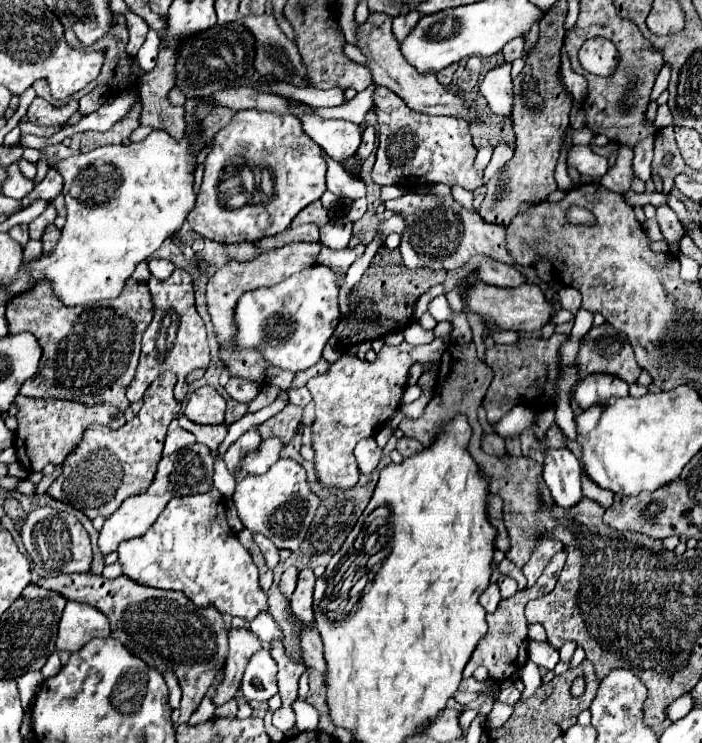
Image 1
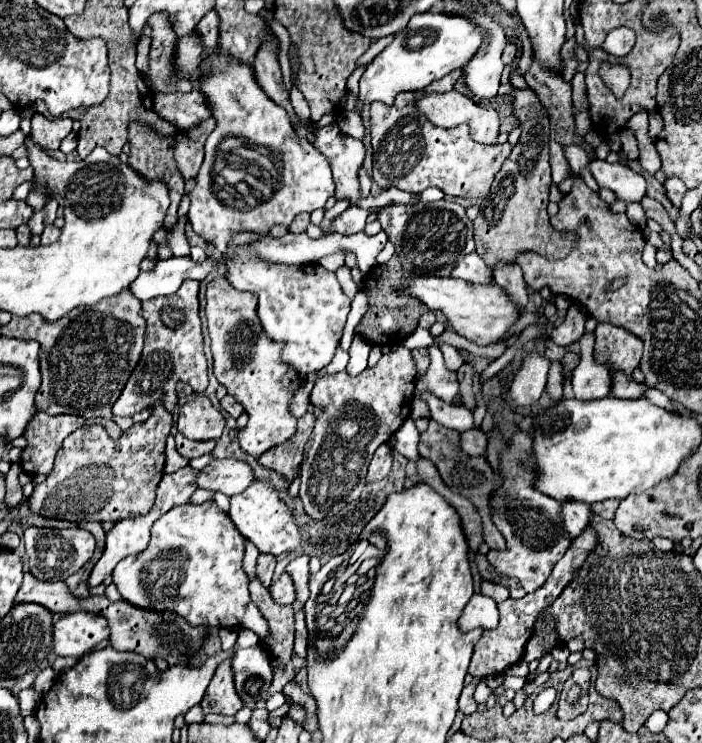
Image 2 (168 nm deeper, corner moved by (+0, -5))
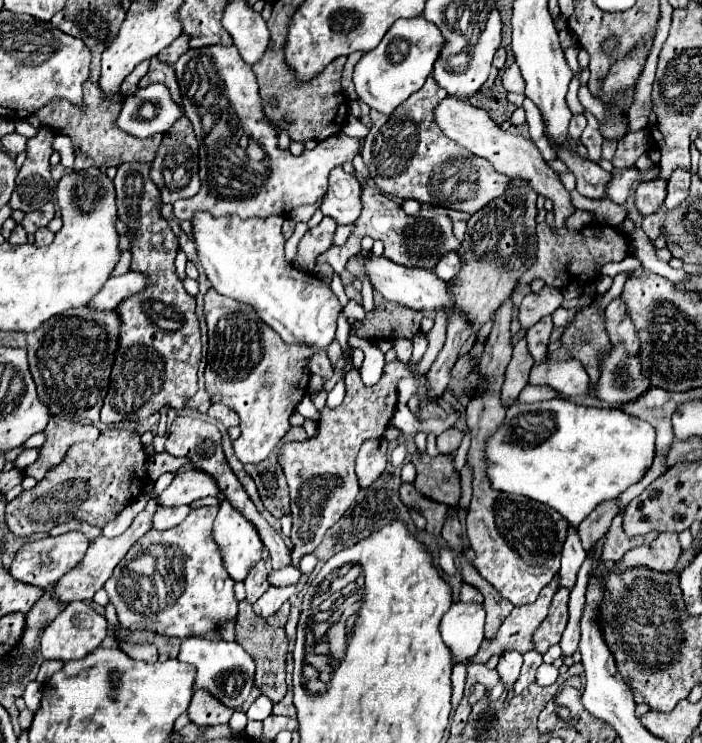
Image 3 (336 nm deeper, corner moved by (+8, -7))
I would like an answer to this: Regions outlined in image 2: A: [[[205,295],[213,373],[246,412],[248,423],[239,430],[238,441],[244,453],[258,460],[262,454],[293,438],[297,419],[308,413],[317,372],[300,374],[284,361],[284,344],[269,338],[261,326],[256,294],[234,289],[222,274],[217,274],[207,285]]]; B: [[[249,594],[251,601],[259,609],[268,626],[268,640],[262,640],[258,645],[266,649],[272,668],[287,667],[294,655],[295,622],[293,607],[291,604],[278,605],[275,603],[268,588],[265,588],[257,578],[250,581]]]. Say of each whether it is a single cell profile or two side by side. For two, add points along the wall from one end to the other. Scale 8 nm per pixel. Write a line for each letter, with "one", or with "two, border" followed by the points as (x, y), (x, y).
A: two, border (305, 375), (305, 382), (292, 397), (289, 405), (290, 412), (298, 417)
B: one

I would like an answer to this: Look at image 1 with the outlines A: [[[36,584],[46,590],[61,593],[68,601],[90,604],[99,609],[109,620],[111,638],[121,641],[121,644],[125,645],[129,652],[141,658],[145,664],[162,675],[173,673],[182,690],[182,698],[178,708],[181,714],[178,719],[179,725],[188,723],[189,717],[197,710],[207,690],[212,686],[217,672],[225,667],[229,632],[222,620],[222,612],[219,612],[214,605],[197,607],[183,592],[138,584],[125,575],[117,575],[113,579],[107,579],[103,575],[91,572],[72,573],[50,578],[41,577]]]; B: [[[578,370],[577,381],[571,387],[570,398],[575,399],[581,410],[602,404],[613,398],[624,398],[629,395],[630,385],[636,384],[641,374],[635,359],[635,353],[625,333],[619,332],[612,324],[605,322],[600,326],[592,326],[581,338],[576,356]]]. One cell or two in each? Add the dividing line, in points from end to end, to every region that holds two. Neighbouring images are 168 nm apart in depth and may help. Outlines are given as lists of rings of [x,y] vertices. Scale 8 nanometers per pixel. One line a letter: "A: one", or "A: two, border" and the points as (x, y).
A: one
B: two, border (630, 384), (617, 375), (610, 373), (591, 373), (583, 377), (576, 384), (574, 396)

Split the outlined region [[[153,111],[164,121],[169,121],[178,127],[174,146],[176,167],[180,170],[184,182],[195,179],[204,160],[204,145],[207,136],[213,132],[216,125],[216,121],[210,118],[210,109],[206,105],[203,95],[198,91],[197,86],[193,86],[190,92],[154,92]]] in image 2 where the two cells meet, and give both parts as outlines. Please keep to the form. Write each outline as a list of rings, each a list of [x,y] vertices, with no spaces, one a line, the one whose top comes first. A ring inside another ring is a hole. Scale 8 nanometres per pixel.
[[[197,86],[190,92],[154,92],[153,111],[178,130],[191,129],[210,118],[210,109]]]
[[[207,118],[191,129],[176,130],[174,159],[184,182],[195,179],[199,174],[204,160],[204,145],[215,125],[213,118]]]

